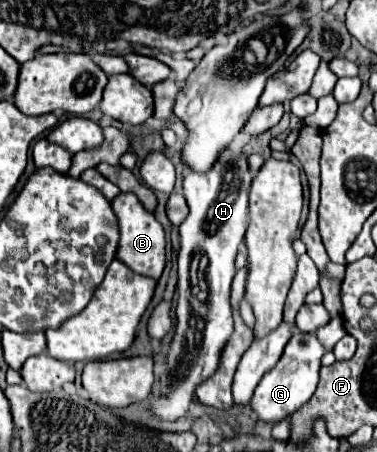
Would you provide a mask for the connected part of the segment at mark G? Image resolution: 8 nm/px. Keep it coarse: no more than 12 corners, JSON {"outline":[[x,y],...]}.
{"outline":[[295,332],[251,398],[259,422],[281,422],[313,396],[325,348]]}

